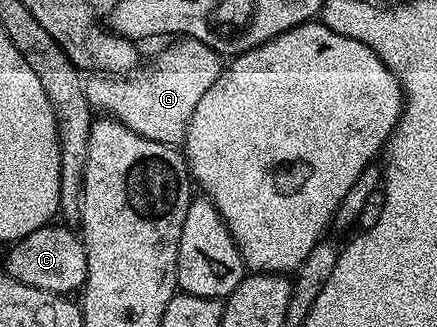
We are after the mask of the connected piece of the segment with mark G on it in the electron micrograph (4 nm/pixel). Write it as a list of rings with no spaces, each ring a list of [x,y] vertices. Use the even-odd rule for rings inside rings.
[[[185,37],[162,51],[146,68],[141,67],[128,77],[100,74],[85,83],[90,106],[124,124],[138,135],[158,143],[181,145],[186,138],[192,111],[205,91],[216,82],[224,64],[221,55],[206,43]]]

